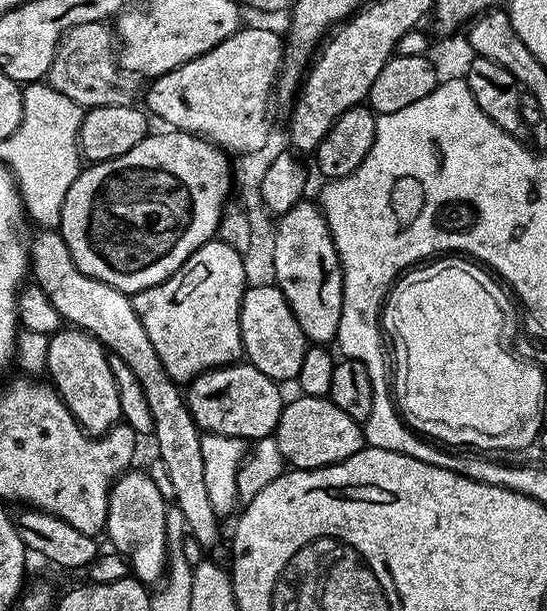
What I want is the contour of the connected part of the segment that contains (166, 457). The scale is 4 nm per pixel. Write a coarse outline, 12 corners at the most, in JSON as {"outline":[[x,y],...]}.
{"outline":[[60,231],[27,244],[66,325],[123,358],[155,456],[201,548],[221,540],[203,433],[126,293],[83,274]]}

